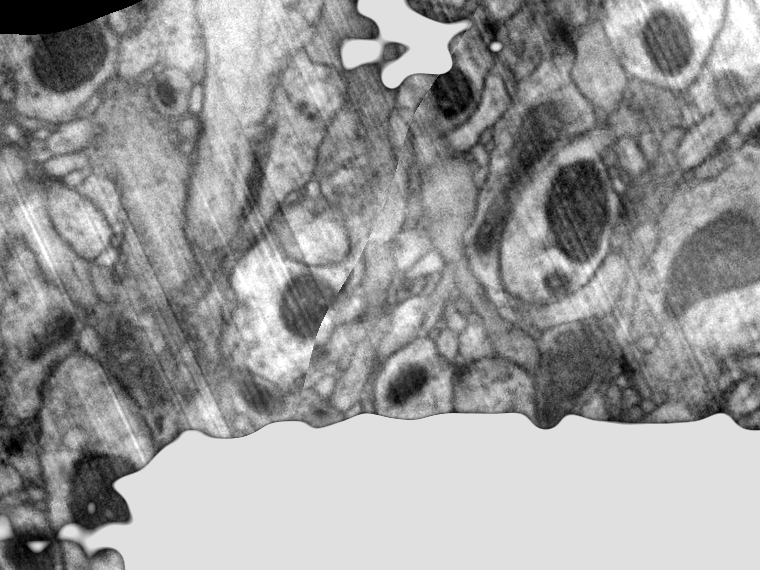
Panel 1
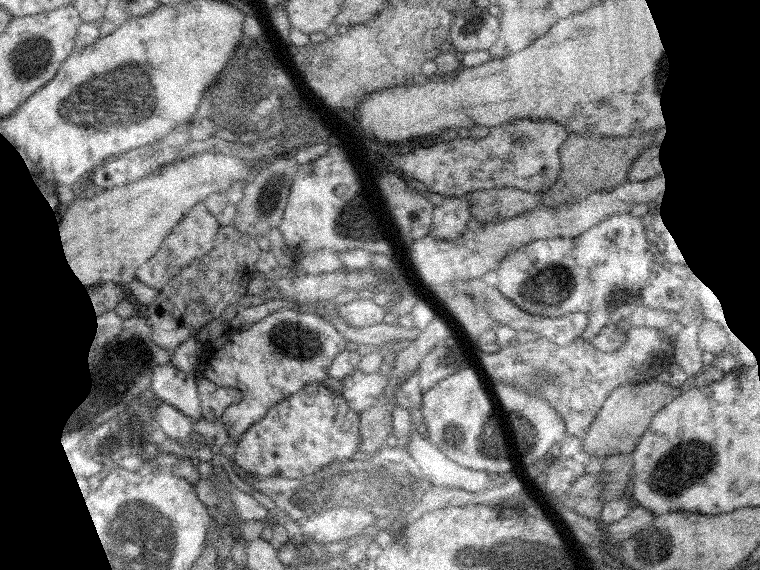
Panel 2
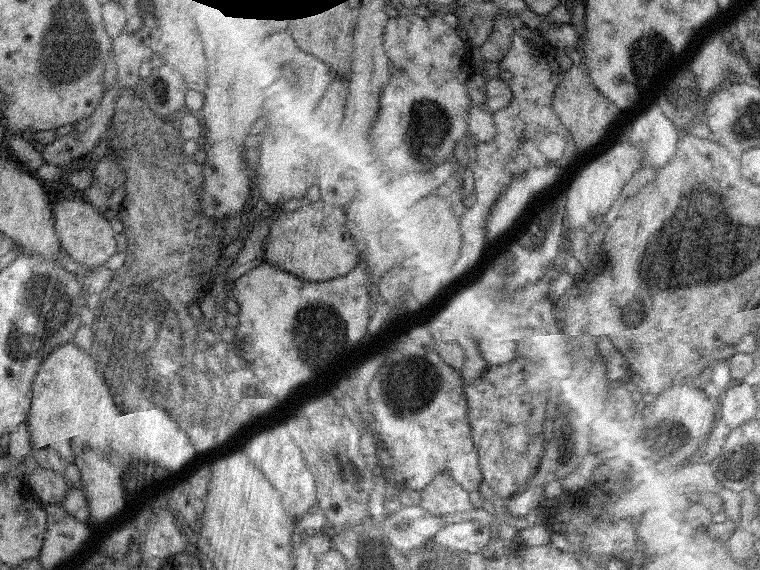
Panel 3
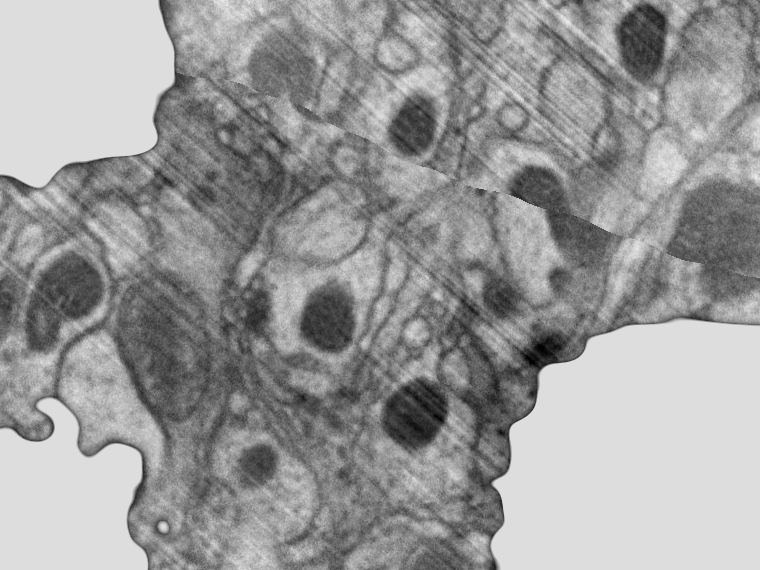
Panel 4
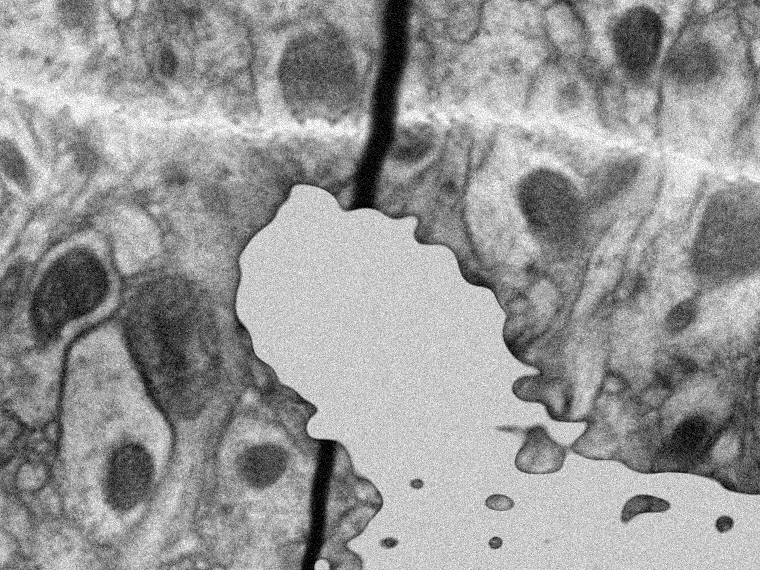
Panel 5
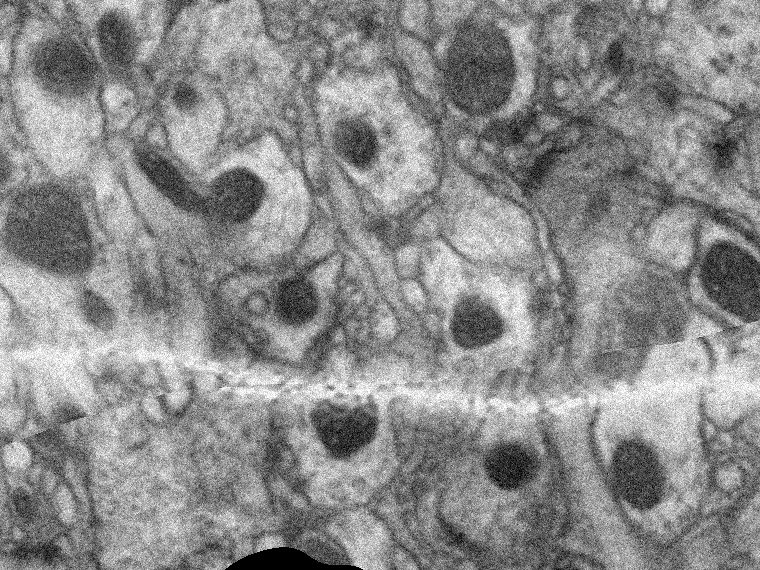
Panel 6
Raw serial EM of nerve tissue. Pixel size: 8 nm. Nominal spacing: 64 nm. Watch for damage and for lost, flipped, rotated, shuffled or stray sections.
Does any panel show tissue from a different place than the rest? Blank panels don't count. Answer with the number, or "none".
none

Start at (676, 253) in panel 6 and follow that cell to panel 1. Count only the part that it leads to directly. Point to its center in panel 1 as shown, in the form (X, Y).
(81, 224)

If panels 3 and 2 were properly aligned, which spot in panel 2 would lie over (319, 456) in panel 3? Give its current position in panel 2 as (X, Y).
(196, 282)

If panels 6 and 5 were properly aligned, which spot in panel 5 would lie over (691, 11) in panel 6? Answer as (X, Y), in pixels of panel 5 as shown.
(86, 13)

